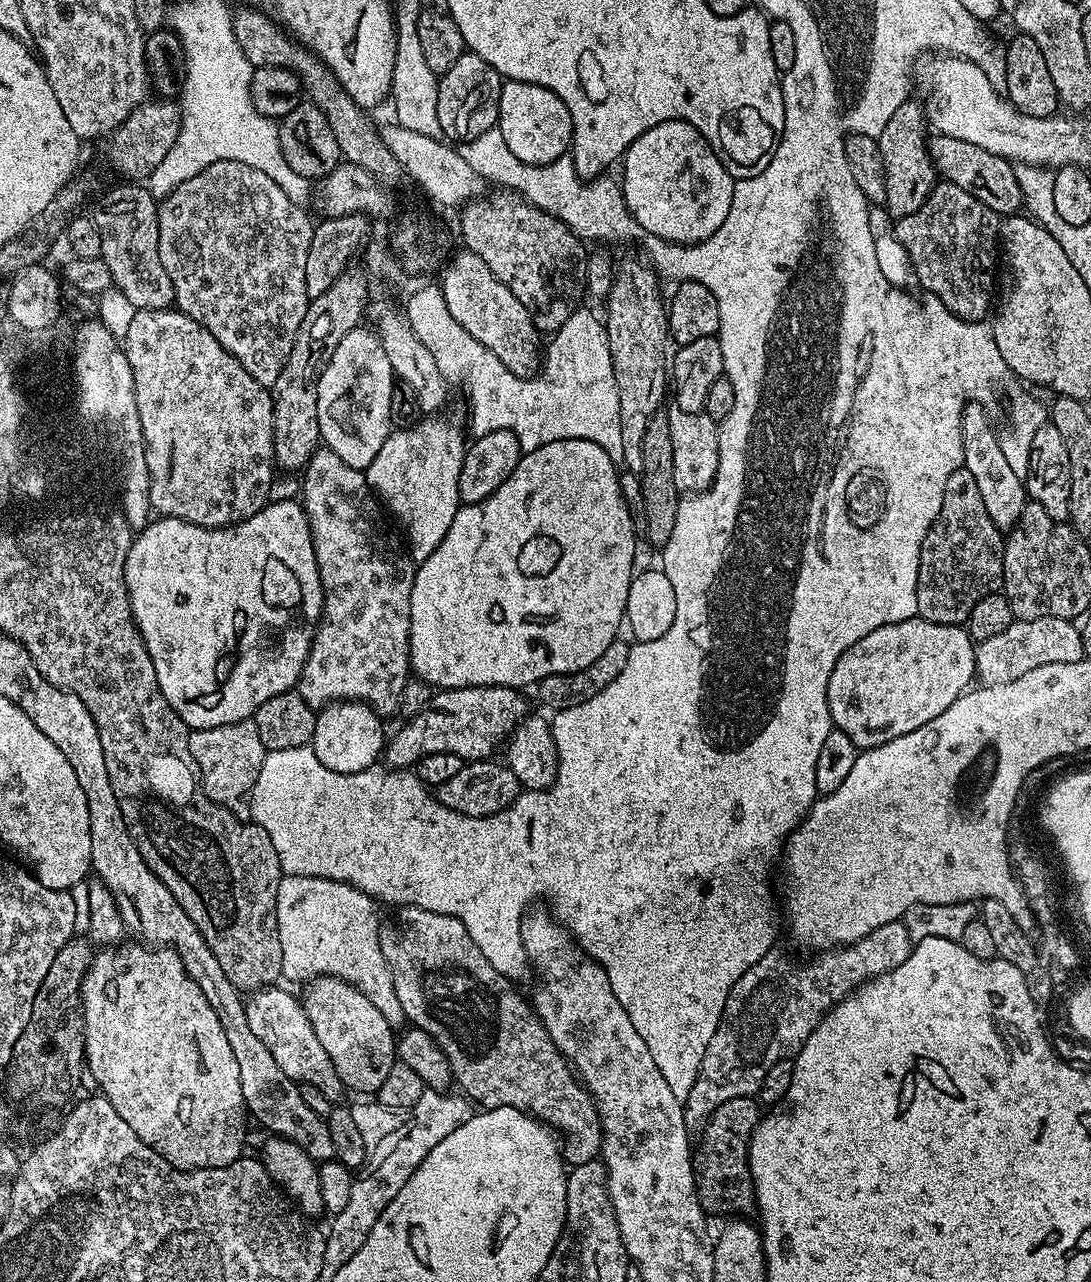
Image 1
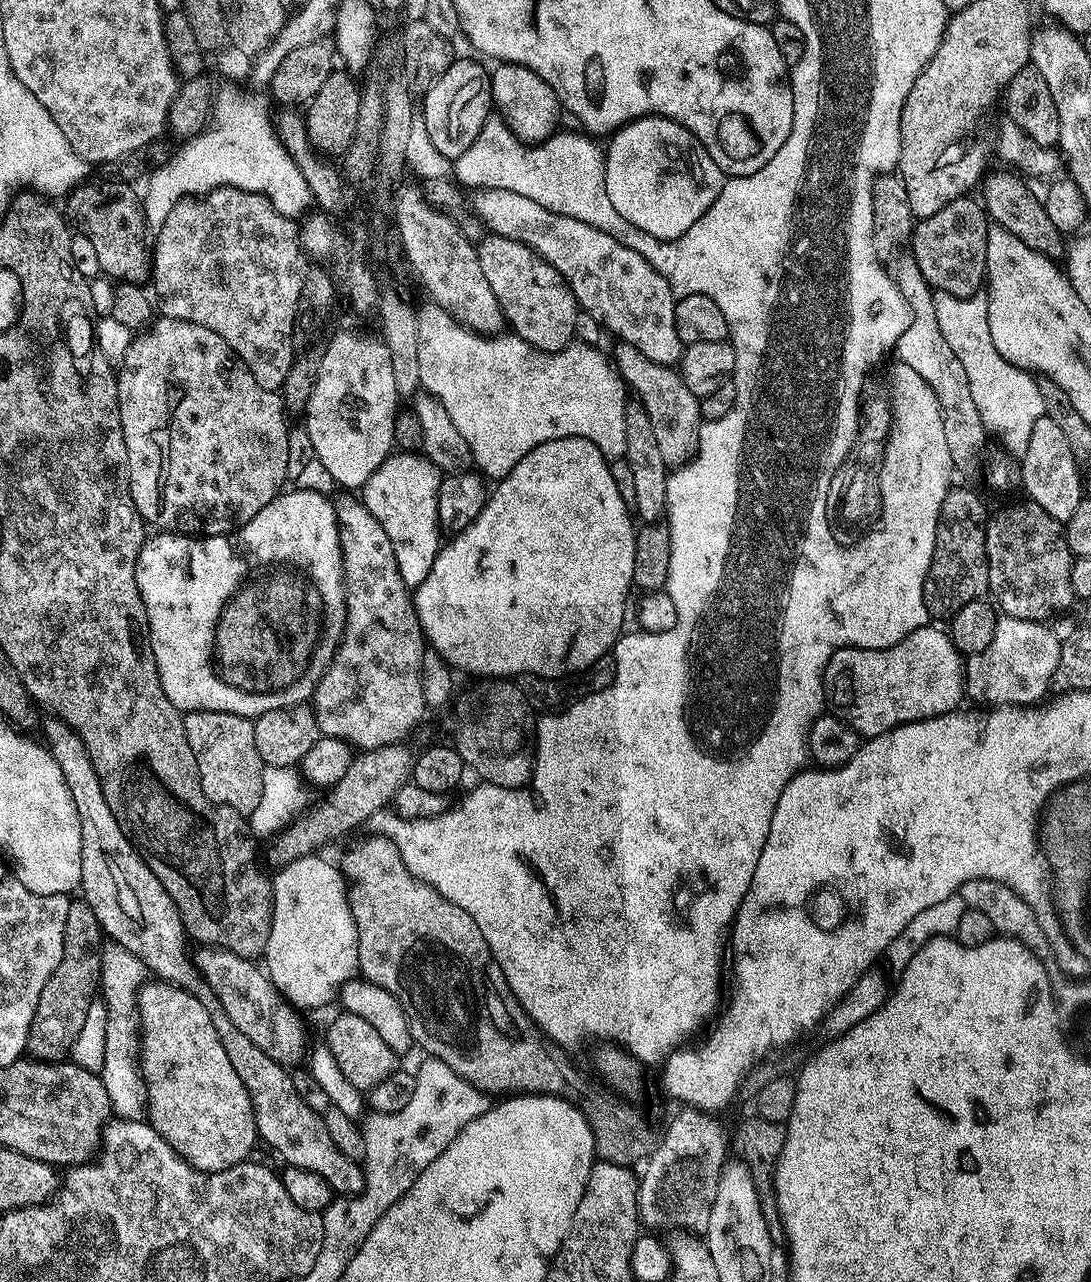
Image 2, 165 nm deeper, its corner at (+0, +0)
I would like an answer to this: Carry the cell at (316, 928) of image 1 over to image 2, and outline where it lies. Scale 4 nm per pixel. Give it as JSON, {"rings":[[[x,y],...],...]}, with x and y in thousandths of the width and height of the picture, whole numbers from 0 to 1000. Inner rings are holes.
{"rings":[[[287,666],[273,669],[248,684],[249,722],[247,732],[240,746],[241,754],[250,770],[265,784],[272,787],[297,786],[309,779],[312,770],[327,761],[328,729],[326,720],[319,709],[317,687],[307,673],[296,671],[296,667]]]}

